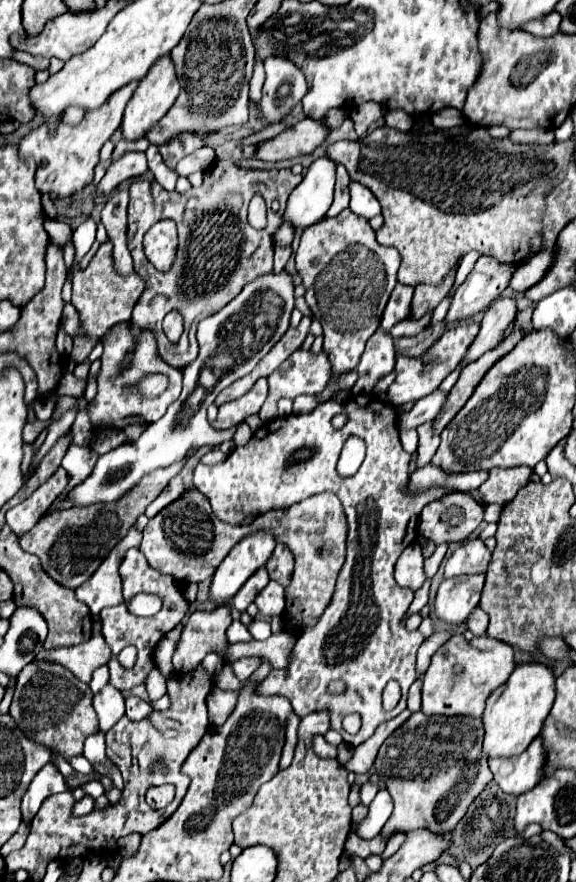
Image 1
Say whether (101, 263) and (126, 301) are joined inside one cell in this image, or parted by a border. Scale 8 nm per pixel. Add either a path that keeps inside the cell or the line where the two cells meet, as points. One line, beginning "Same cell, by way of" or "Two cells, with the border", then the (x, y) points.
Same cell, by way of (110, 284)

